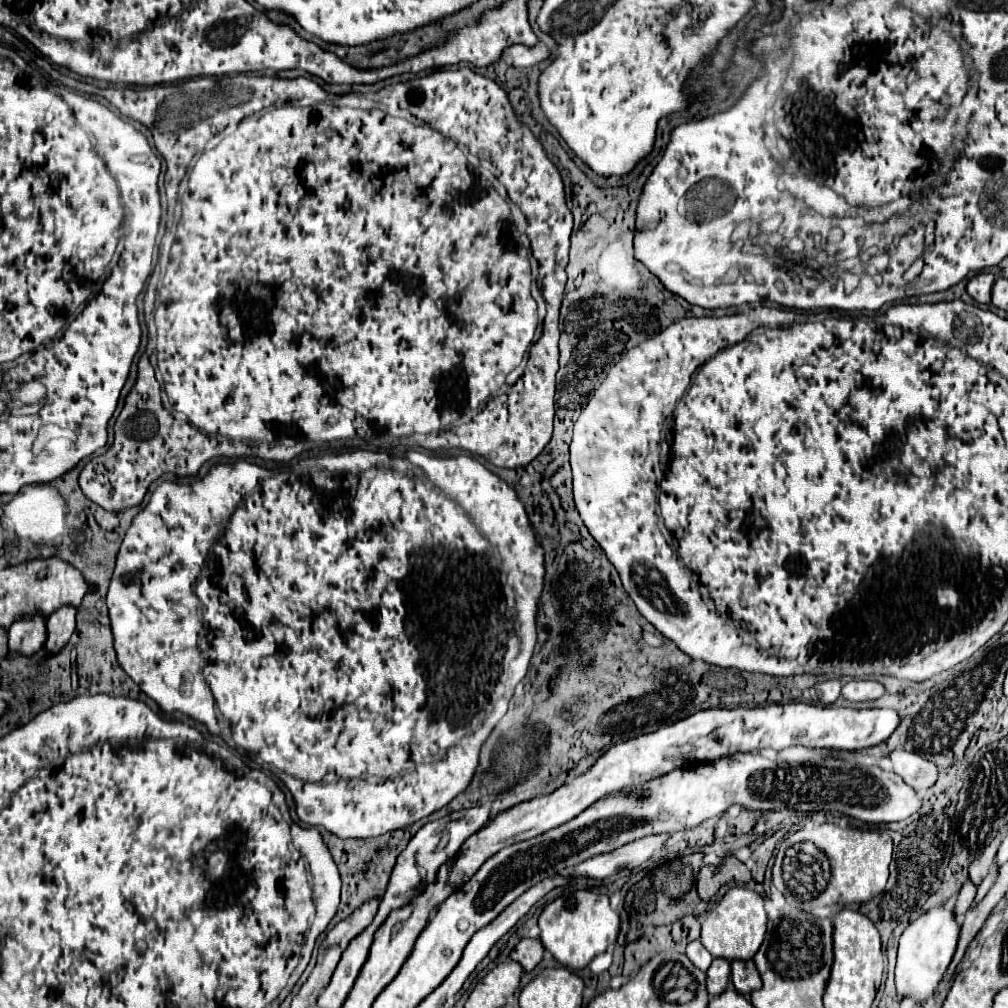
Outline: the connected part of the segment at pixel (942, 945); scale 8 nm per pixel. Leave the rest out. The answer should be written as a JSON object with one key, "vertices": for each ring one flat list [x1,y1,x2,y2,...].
{"vertices":[[939,905,913,921,899,939,897,965,895,965,895,993,899,999,911,997,917,1005,925,1003,937,993,937,985,947,971,959,939,959,925,951,911,951,905]]}

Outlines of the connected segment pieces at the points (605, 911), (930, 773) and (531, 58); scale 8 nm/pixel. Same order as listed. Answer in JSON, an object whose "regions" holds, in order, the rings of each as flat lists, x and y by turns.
{"regions":[[[571,891,563,893,541,911,539,929,543,947,563,967,579,971,585,969,595,955,607,951,607,947,615,943,619,933,619,913,611,909,607,895,593,891]],[[899,749,889,753,889,757,893,761,893,771,901,775,907,781,907,785,911,785,919,795,935,785,937,767,931,761,923,759,917,753,899,751]],[[537,43,533,47,525,47,525,45,511,45,511,49,507,49,501,57,511,57,513,67,517,69,529,69,537,63,541,63,543,59,547,59,549,49,543,43]]]}

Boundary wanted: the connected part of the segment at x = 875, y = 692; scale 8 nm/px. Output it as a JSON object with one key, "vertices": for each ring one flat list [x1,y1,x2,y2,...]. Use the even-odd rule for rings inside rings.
{"vertices":[[847,681,841,687,841,695,849,701,863,703,863,701,873,701,883,695,883,685,877,681]]}

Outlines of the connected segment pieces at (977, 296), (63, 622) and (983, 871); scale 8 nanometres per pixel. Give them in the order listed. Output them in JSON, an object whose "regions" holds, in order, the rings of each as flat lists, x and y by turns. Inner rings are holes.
{"regions":[[[979,273,967,283,967,293,977,301,977,303,989,303,991,301,991,287,993,287,995,277,991,273]],[[61,607,47,619,47,639,45,639,45,651,47,655,55,655,65,647,69,637,75,631,75,607]],[[1005,827,1005,829,1001,829,1001,831,999,831,999,835,995,837,995,841,993,841,985,851,983,851,983,855,971,863,971,867,969,867,969,881,971,881,973,885,977,885,977,887,979,887,979,885,981,885,981,881,985,879,985,875,987,875,989,867,993,865,993,857,995,857,995,853,997,853,999,839,1001,839,1001,835,1005,835,1005,833,1007,833,1007,827]]]}

